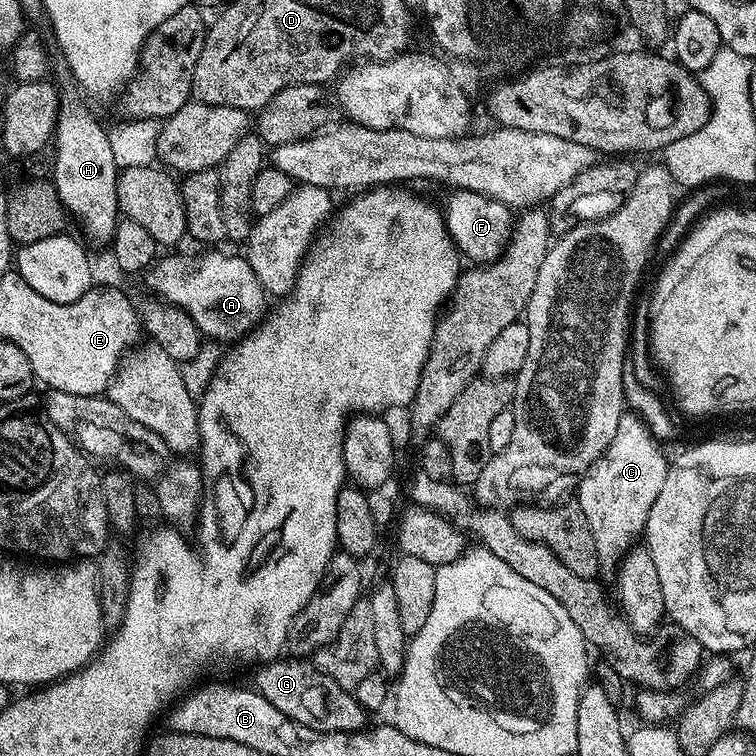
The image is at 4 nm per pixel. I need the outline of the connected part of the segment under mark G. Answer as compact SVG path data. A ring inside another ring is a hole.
M300 658L284 659L269 660L255 669L255 691L260 692L262 698L270 702L270 706L282 710L286 718L294 718L294 722L302 722L302 726L310 726L310 730L319 732L358 732L365 727L365 708L349 689L340 688L338 682L322 674L315 663L305 662Z

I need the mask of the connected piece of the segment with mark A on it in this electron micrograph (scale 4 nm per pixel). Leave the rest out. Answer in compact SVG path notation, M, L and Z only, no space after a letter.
M220 250L205 251L208 253L201 258L200 264L184 256L161 255L147 269L144 284L150 291L157 292L156 296L162 298L165 305L188 312L209 341L238 342L264 319L266 293L248 259L243 255L227 256L216 251Z

